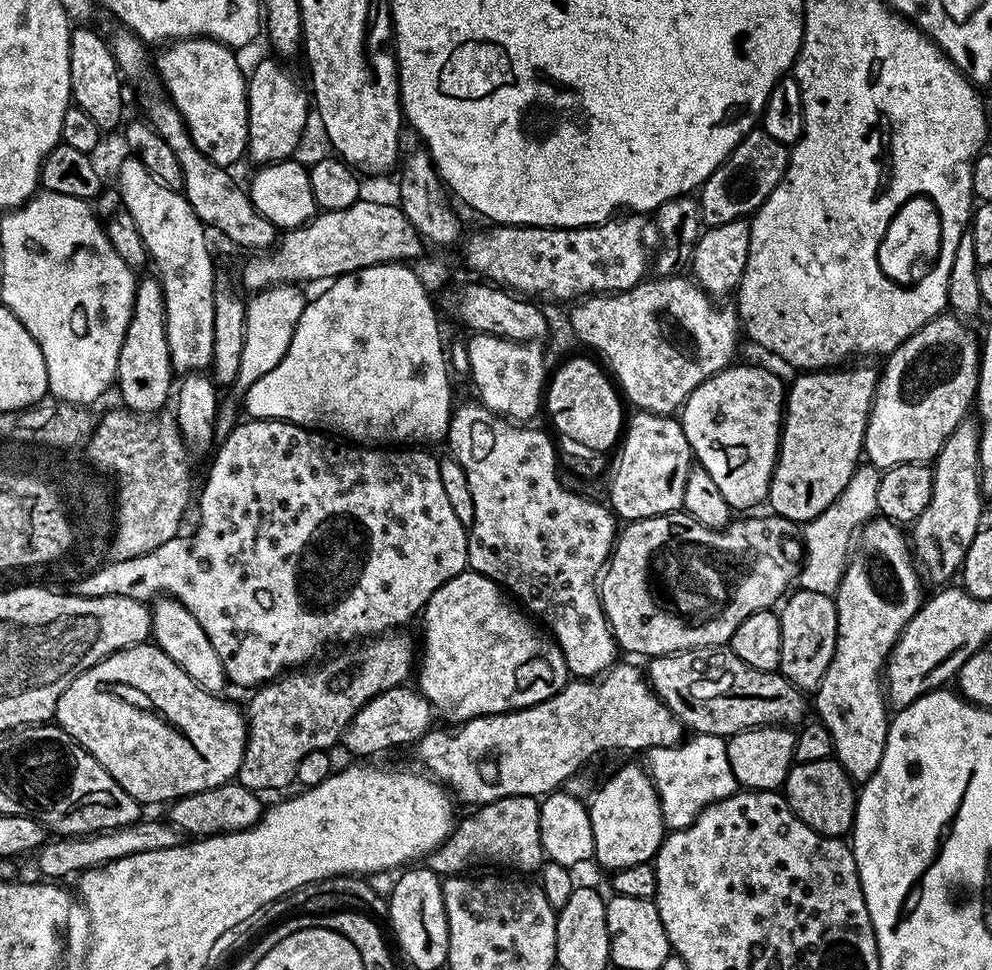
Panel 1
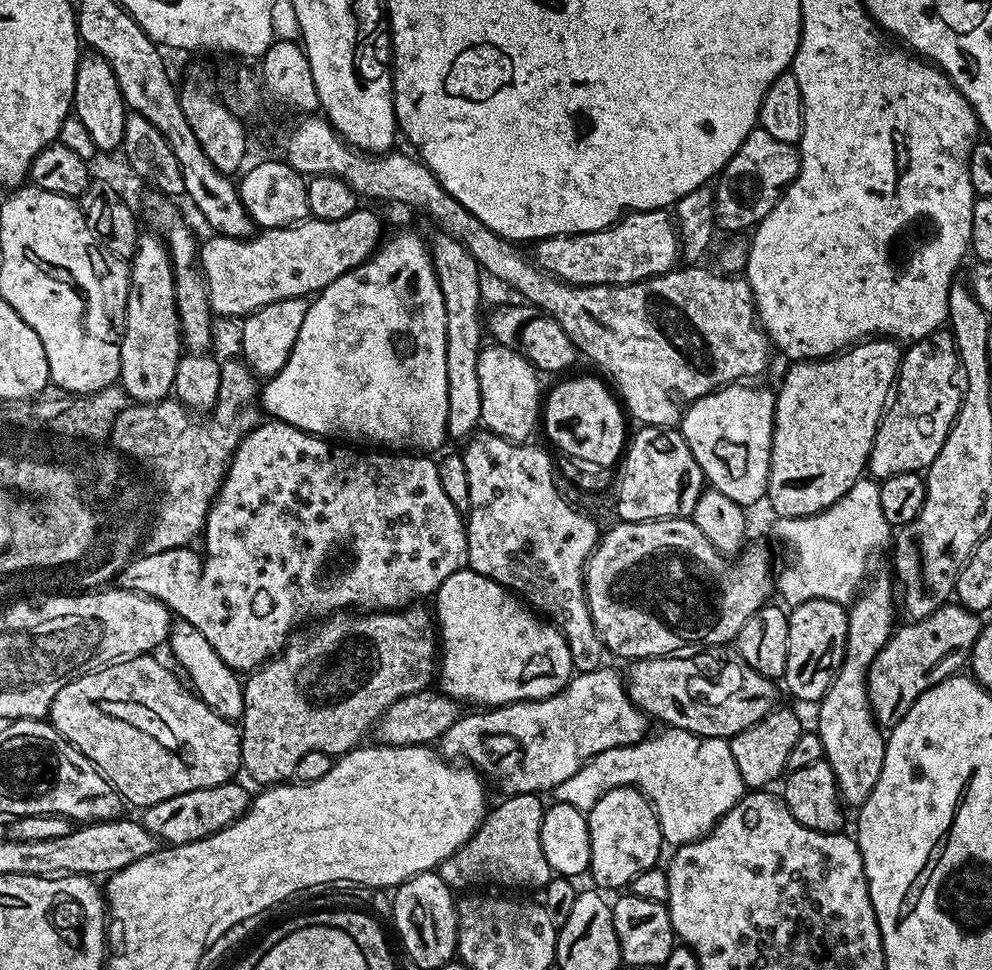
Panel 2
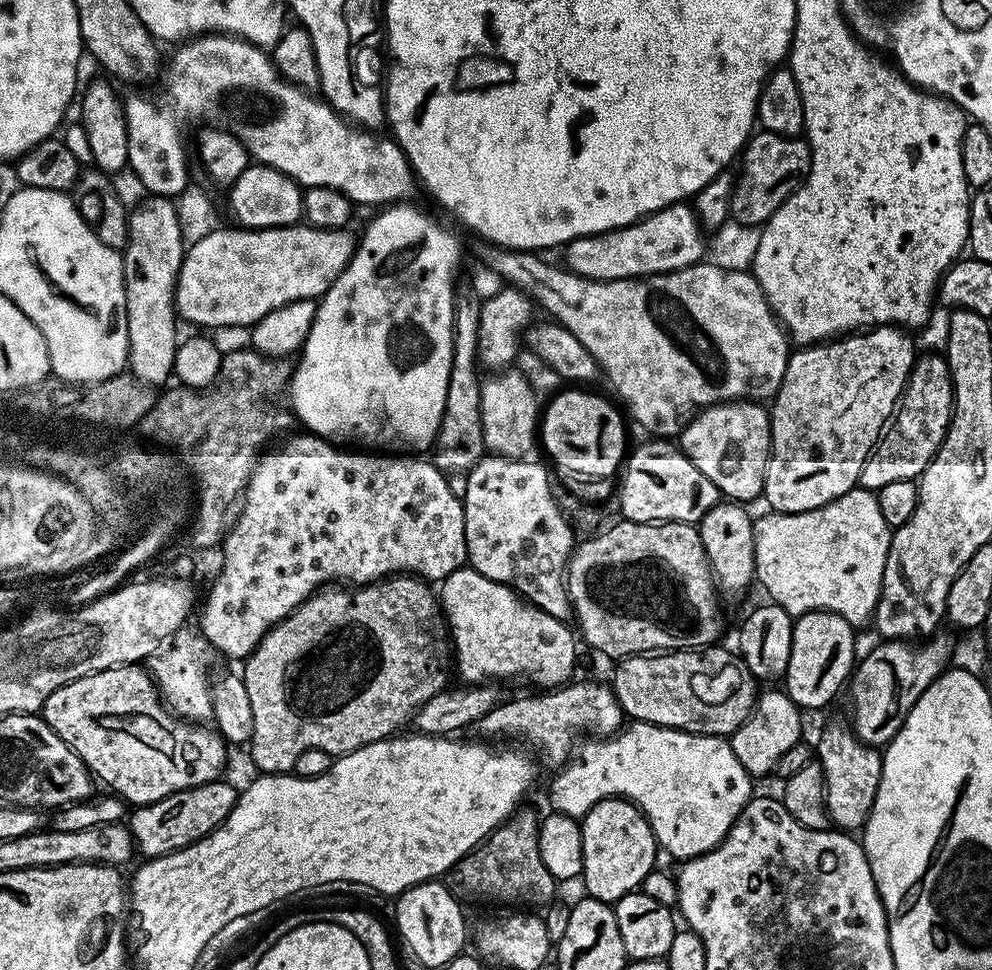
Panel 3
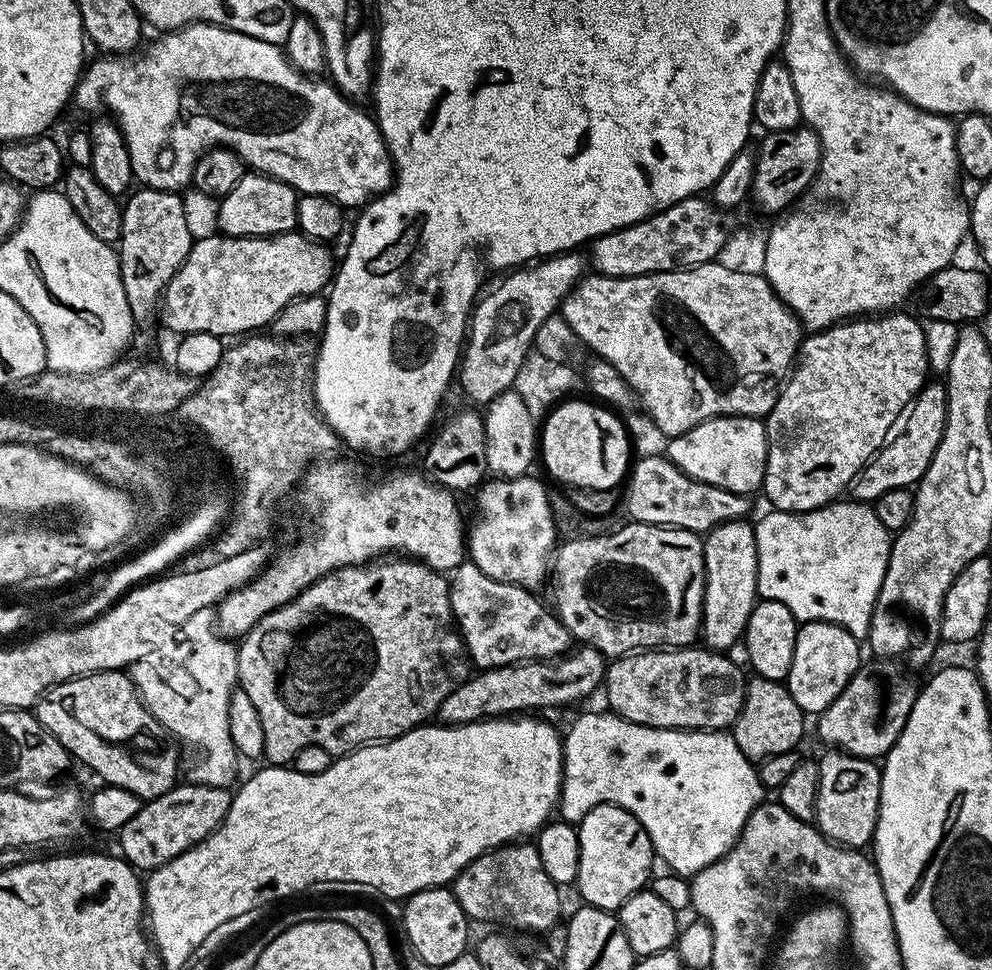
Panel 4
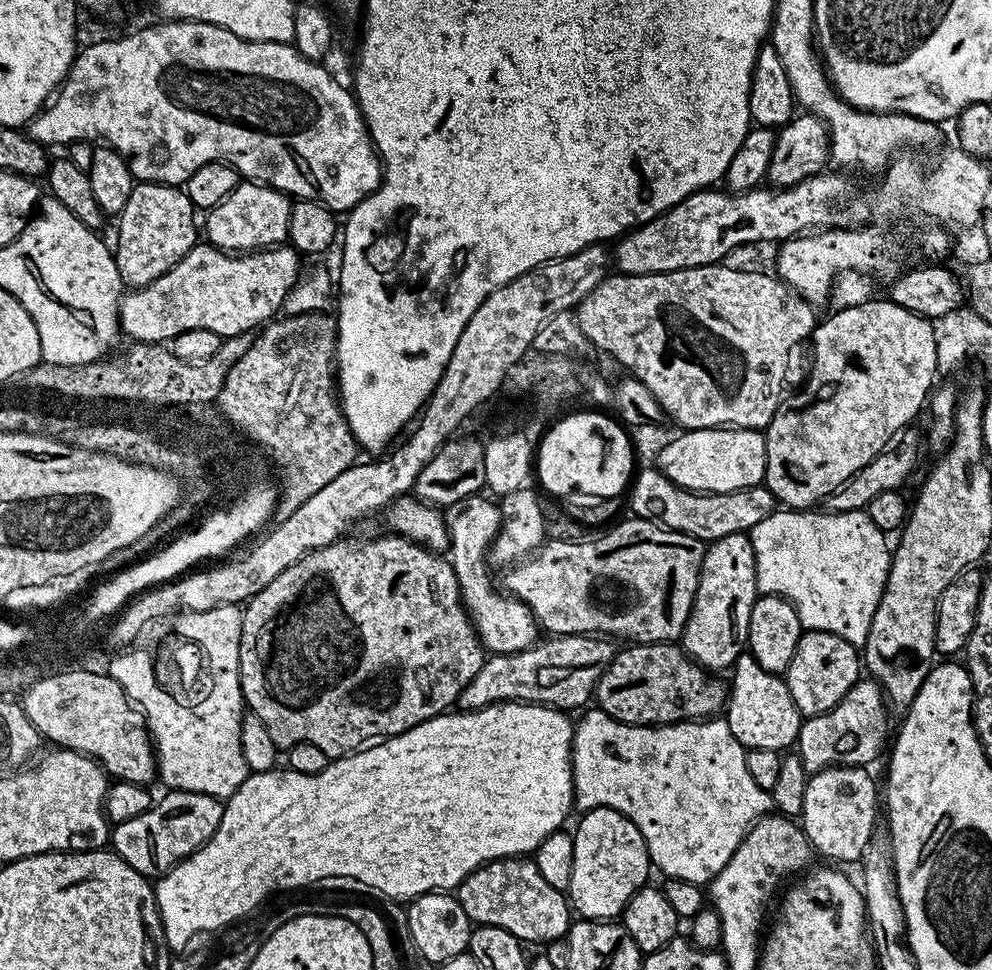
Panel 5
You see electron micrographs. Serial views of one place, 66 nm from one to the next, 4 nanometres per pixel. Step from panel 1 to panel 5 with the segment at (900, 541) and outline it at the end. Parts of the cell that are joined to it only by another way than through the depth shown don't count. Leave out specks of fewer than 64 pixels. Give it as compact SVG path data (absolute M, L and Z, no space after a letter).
M833 766L808 777L806 798L799 819L813 849L832 860L856 860L863 857L872 837L876 816L876 784L864 766Z

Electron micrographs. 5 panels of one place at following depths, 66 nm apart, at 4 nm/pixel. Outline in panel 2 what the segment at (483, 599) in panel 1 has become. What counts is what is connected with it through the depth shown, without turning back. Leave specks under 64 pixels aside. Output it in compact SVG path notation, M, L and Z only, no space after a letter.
M463 568L446 578L434 594L440 643L438 684L445 695L474 706L500 707L514 701L541 700L558 693L574 674L569 644L554 624L544 621L509 590L476 571Z

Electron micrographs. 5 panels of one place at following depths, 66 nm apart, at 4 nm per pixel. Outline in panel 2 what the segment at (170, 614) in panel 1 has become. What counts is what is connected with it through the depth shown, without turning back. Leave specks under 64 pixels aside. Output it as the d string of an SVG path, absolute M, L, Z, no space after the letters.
M179 618L173 619L168 630L166 648L172 651L173 658L180 663L179 671L186 677L187 683L200 700L206 702L206 706L210 706L210 710L233 722L243 717L244 686L241 677L230 666L226 666L222 658L218 658L218 650L214 650L214 646L206 642L206 638L199 630L194 630L190 622Z

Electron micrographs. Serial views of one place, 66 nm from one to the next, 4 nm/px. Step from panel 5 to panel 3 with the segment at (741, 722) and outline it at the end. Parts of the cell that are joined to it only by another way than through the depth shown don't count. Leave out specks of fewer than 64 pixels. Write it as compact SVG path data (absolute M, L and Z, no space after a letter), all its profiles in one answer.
M761 691L756 698L756 705L752 707L752 713L738 726L738 730L733 732L730 743L738 762L748 771L748 775L759 778L767 774L775 773L778 758L790 750L790 746L801 743L800 736L800 716L802 709L797 706L787 691L764 692Z

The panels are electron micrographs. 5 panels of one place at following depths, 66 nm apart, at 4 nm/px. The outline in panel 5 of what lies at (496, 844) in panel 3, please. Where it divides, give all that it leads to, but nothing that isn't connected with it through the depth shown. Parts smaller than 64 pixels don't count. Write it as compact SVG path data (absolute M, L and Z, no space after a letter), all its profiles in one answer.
M507 856L492 860L468 875L454 895L473 925L502 926L502 930L510 930L514 938L529 945L546 946L551 940L565 939L574 923L567 895L538 874L538 866L532 858Z

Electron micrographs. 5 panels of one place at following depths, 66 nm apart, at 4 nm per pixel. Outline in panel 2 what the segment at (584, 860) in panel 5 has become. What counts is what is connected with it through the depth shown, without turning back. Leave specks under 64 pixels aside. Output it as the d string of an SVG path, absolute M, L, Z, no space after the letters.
M622 787L622 788L609 788L608 791L602 793L594 802L594 806L590 809L587 809L586 815L588 817L588 829L590 830L590 862L592 863L590 869L590 877L592 876L592 880L597 889L605 890L604 888L620 888L616 890L624 890L631 885L631 882L634 877L638 874L642 874L646 870L650 870L651 868L657 867L658 861L656 860L660 856L660 844L663 845L665 843L665 839L663 834L660 832L660 823L658 822L658 818L656 817L656 812L652 809L651 804L649 804L648 799L642 795L641 792L636 788L630 787Z

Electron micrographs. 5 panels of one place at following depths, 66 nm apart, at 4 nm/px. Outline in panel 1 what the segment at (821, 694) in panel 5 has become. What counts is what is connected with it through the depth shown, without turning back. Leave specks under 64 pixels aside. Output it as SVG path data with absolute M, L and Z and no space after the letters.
M796 590L783 604L784 609L779 609L778 612L782 626L782 658L778 670L801 690L815 690L820 687L822 678L834 658L837 638L836 601L829 594Z

